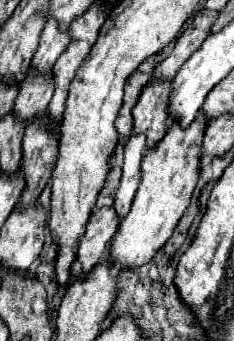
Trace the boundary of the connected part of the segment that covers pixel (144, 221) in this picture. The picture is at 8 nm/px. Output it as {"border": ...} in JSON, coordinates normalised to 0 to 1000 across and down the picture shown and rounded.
{"border":[[[846,331],[829,361],[803,372],[769,372],[761,355],[735,355],[692,413],[658,431],[624,437],[607,466],[607,537],[573,578],[556,625],[513,648],[504,683],[470,718],[470,754],[487,777],[607,777],[632,771],[658,742],[718,707],[795,607],[812,601],[821,560],[855,525],[855,449],[872,378],[889,367],[889,343]]]}

